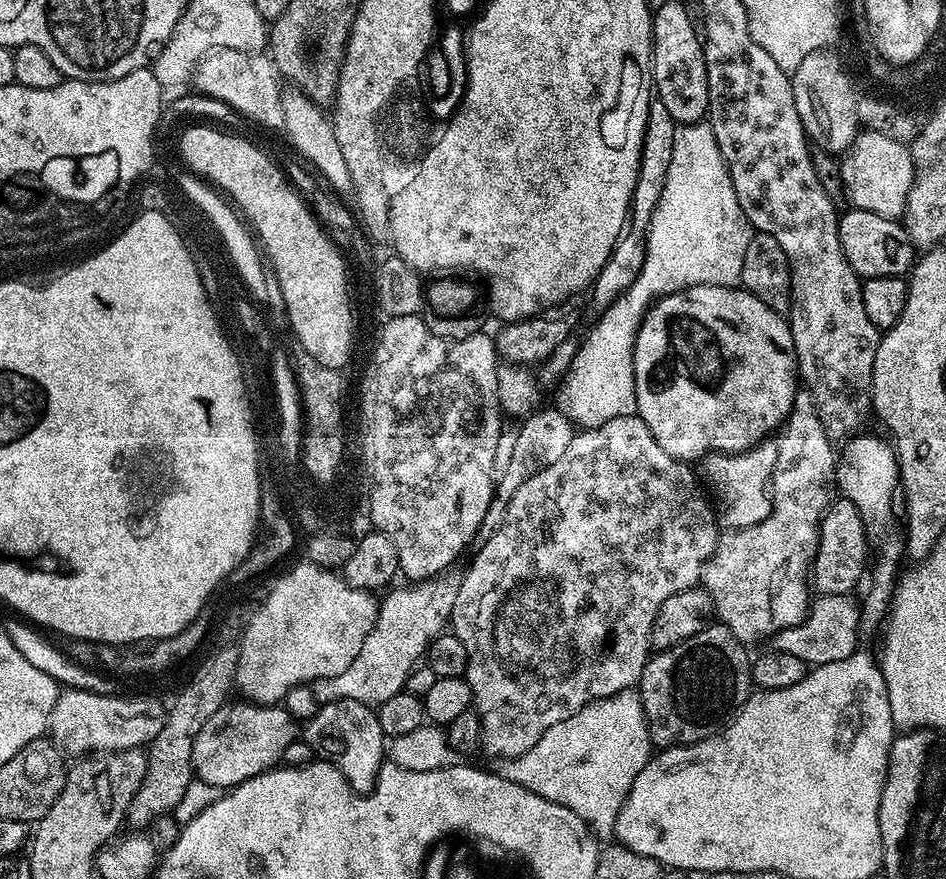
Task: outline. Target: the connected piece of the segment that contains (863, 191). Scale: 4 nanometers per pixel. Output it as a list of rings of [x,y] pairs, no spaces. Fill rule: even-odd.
[[[864,130],[857,135],[851,149],[843,153],[839,163],[844,195],[852,208],[861,208],[891,220],[903,217],[910,186],[914,182],[912,149],[907,143]]]

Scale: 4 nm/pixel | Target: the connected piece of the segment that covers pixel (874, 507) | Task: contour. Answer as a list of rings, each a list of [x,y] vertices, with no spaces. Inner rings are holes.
[[[864,435],[853,437],[843,447],[844,452],[842,450],[839,453],[836,483],[843,499],[858,506],[858,514],[862,514],[869,545],[874,549],[870,575],[866,580],[868,593],[860,604],[860,630],[861,633],[868,634],[881,631],[890,611],[892,598],[896,595],[898,587],[898,577],[901,575],[900,559],[905,559],[906,556],[906,536],[898,519],[898,493],[901,486],[900,463],[896,460],[896,451],[892,449],[887,439],[881,440],[878,436]]]

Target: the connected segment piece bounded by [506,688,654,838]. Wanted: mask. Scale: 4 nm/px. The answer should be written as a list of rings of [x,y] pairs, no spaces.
[[[624,688],[618,694],[592,701],[562,722],[554,722],[526,754],[507,761],[506,775],[510,782],[526,786],[526,790],[558,802],[566,810],[574,810],[597,837],[611,837],[634,778],[638,778],[653,755],[654,745],[648,736],[640,693]]]

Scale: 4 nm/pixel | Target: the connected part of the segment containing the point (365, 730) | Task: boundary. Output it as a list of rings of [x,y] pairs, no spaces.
[[[335,700],[320,706],[311,720],[303,725],[302,738],[313,753],[320,752],[333,764],[357,795],[368,795],[376,787],[380,766],[386,760],[386,737],[375,711],[369,705],[353,700]]]

